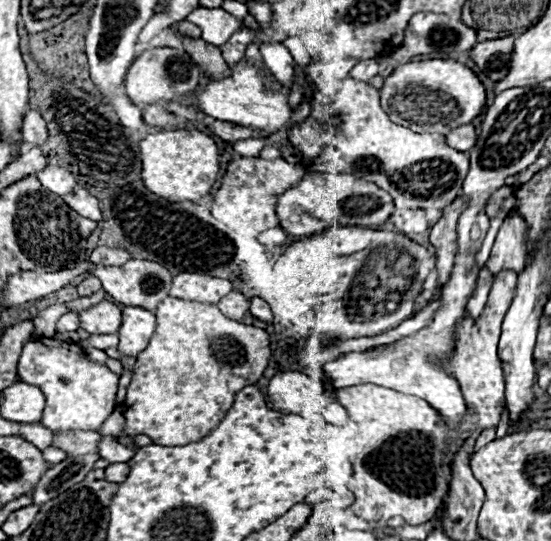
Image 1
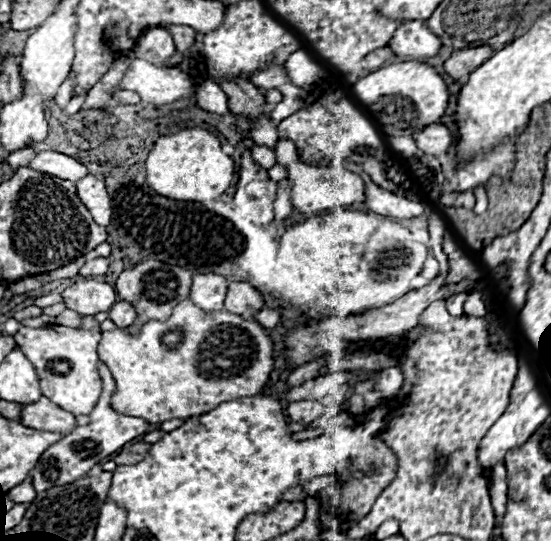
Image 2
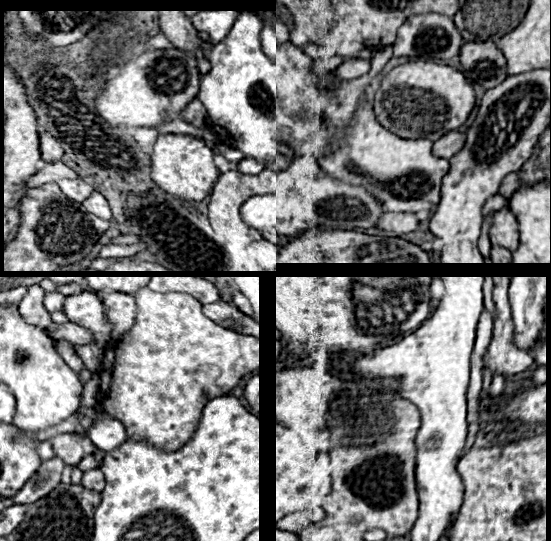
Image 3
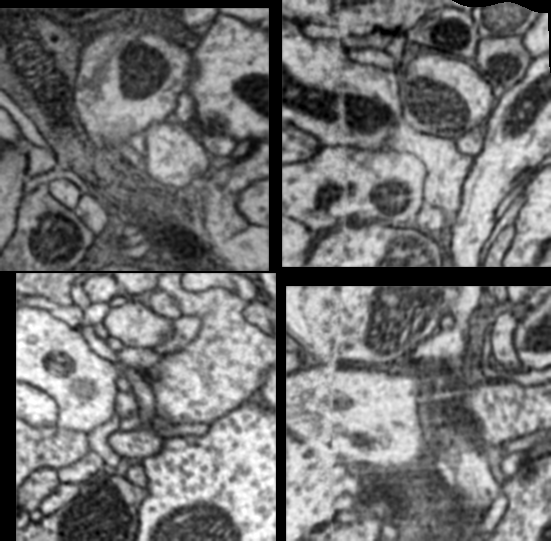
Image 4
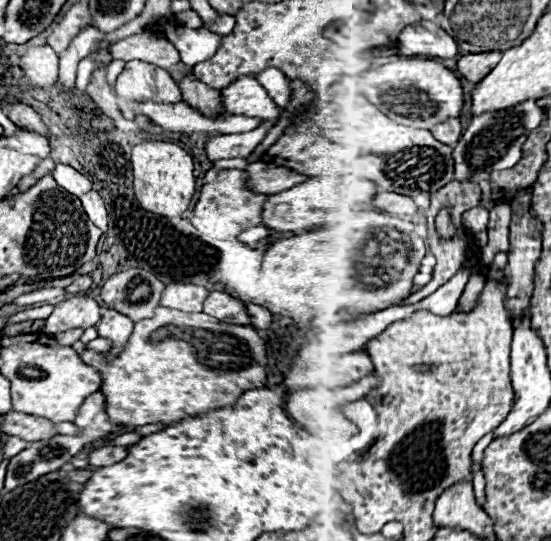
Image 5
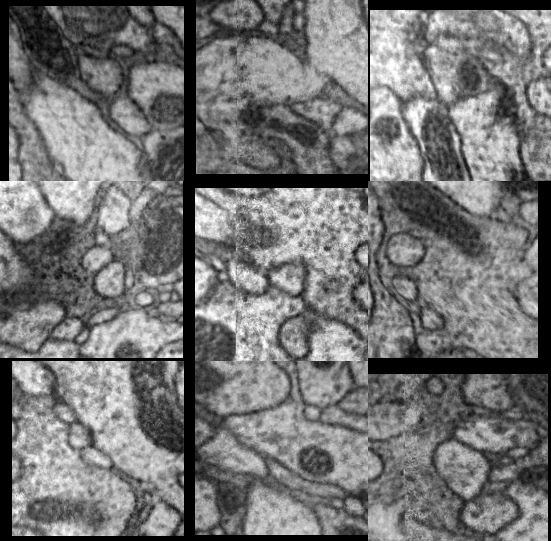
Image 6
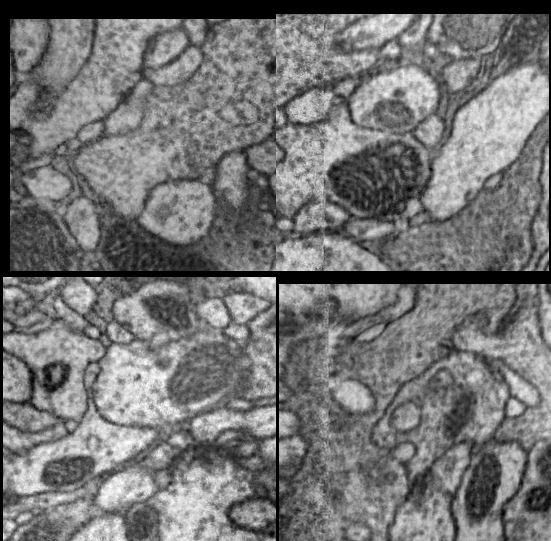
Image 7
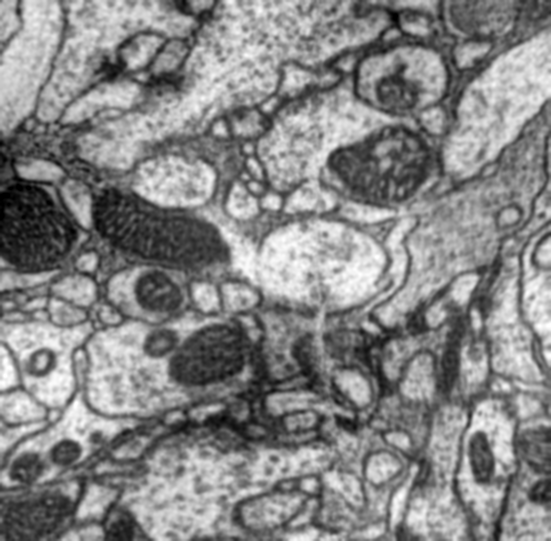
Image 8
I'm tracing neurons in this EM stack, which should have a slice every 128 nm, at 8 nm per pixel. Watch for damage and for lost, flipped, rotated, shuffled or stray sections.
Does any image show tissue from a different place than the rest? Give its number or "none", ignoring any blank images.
none

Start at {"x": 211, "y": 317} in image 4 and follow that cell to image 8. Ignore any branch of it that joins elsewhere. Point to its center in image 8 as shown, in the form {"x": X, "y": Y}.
{"x": 138, "y": 370}

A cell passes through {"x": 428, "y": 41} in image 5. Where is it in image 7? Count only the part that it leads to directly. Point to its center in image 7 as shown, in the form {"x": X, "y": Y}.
{"x": 414, "y": 38}

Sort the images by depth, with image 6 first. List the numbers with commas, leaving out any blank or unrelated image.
6, 7, 8, 2, 5, 1, 3, 4

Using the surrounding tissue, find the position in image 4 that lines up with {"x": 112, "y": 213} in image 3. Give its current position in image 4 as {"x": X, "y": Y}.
{"x": 101, "y": 213}

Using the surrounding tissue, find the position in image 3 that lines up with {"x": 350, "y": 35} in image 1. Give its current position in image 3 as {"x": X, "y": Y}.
{"x": 353, "y": 31}

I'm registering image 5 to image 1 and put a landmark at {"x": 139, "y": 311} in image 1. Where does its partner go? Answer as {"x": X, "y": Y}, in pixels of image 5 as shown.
{"x": 124, "y": 312}

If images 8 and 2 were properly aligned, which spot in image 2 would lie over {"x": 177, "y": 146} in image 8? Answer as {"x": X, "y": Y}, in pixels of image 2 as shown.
{"x": 189, "y": 138}

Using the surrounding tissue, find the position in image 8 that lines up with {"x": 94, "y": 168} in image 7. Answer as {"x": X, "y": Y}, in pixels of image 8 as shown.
{"x": 77, "y": 153}

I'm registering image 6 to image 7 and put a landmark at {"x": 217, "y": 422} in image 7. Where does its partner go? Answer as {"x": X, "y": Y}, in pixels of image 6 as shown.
{"x": 515, "y": 429}

